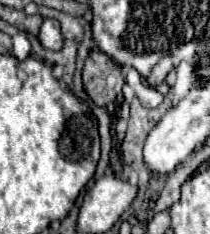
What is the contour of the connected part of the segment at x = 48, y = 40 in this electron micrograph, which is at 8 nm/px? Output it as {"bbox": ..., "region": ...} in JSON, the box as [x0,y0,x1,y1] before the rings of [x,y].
{"bbox":[39,20,63,50],"region":[[[45,20],[39,32],[39,42],[47,50],[61,50],[63,48],[63,34],[61,34],[61,24],[57,20]]]}

